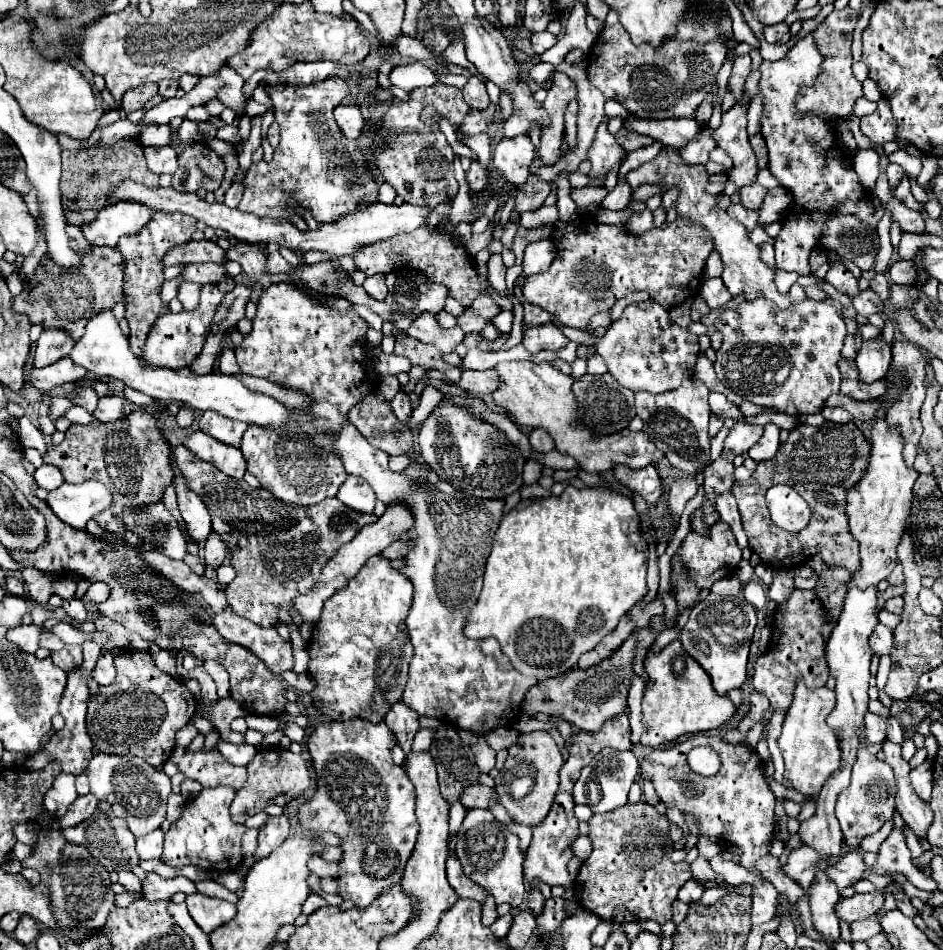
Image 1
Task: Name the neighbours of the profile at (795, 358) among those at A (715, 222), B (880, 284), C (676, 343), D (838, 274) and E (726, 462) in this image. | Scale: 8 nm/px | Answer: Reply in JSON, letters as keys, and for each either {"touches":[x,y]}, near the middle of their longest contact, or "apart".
{"A":{"touches":[770,300]},"B":"apart","C":"apart","D":"apart","E":"apart"}

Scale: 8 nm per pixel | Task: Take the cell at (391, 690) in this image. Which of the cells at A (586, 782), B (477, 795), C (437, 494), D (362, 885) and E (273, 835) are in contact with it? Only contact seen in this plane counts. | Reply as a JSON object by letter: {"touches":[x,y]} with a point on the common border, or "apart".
{"A":"apart","B":"apart","C":{"touches":[407,630]},"D":{"touches":[354,717]},"E":"apart"}

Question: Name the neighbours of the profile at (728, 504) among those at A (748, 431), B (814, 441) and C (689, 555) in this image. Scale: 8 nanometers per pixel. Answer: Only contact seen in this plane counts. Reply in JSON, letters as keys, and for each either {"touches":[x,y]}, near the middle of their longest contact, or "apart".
{"A":"apart","B":{"touches":[740,517]},"C":{"touches":[732,533]}}

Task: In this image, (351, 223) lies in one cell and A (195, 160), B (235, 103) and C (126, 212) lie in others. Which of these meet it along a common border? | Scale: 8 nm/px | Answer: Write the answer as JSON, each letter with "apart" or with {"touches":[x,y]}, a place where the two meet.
{"A":{"touches":[182,192]},"B":"apart","C":{"touches":[135,201]}}

